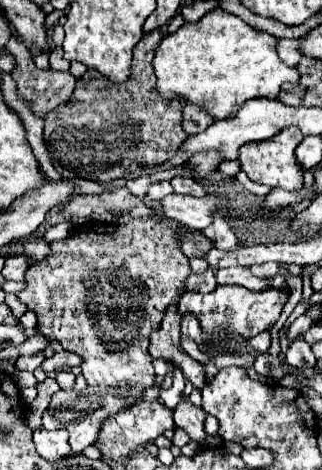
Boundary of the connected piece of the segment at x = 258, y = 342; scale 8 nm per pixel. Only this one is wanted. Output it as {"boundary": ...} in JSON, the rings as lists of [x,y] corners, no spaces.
{"boundary":[[[264,331],[259,335],[245,342],[247,346],[252,347],[255,355],[268,354],[268,349],[271,345],[271,336],[268,331]]]}

